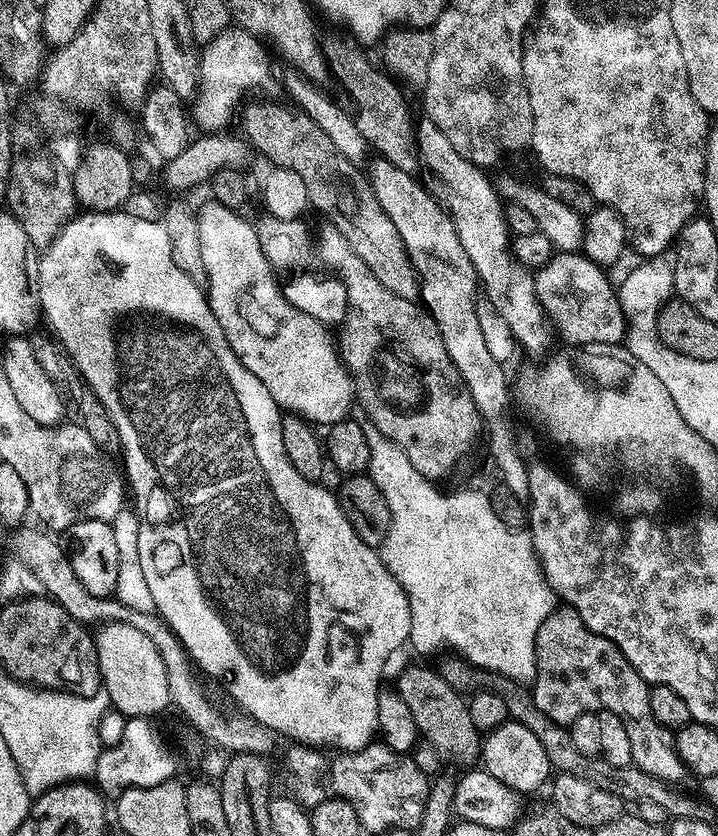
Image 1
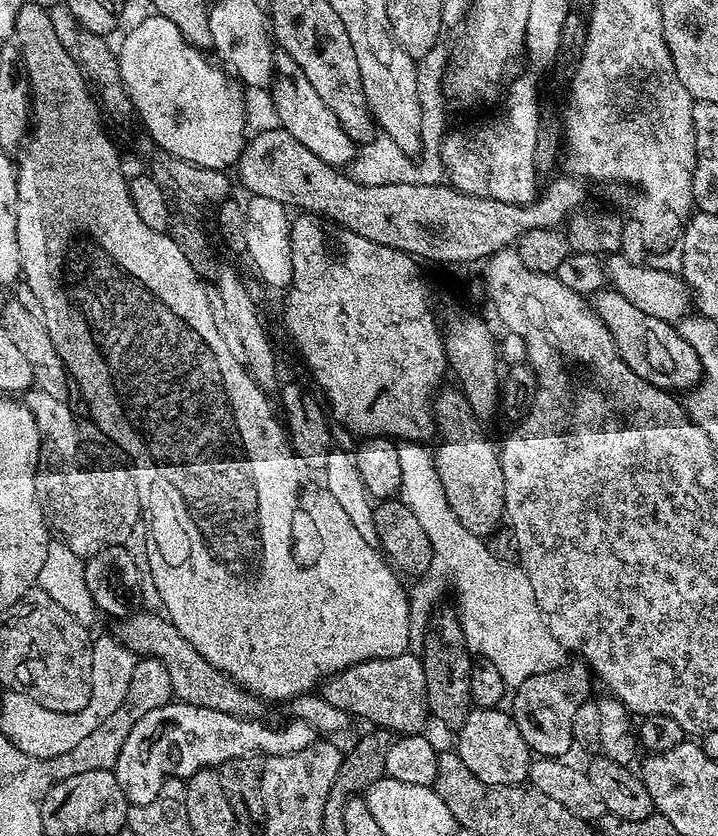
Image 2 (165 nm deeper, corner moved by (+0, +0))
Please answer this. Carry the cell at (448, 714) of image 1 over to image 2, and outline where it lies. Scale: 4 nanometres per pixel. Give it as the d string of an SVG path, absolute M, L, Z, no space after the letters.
M411 651L403 652L390 658L378 658L367 660L361 664L355 664L347 668L345 672L336 672L329 676L322 684L322 695L330 706L338 706L338 710L347 712L349 717L361 716L369 720L369 725L376 728L386 728L393 734L420 734L425 731L424 727L430 723L430 715L427 704L426 674L423 670L423 662L419 655Z

